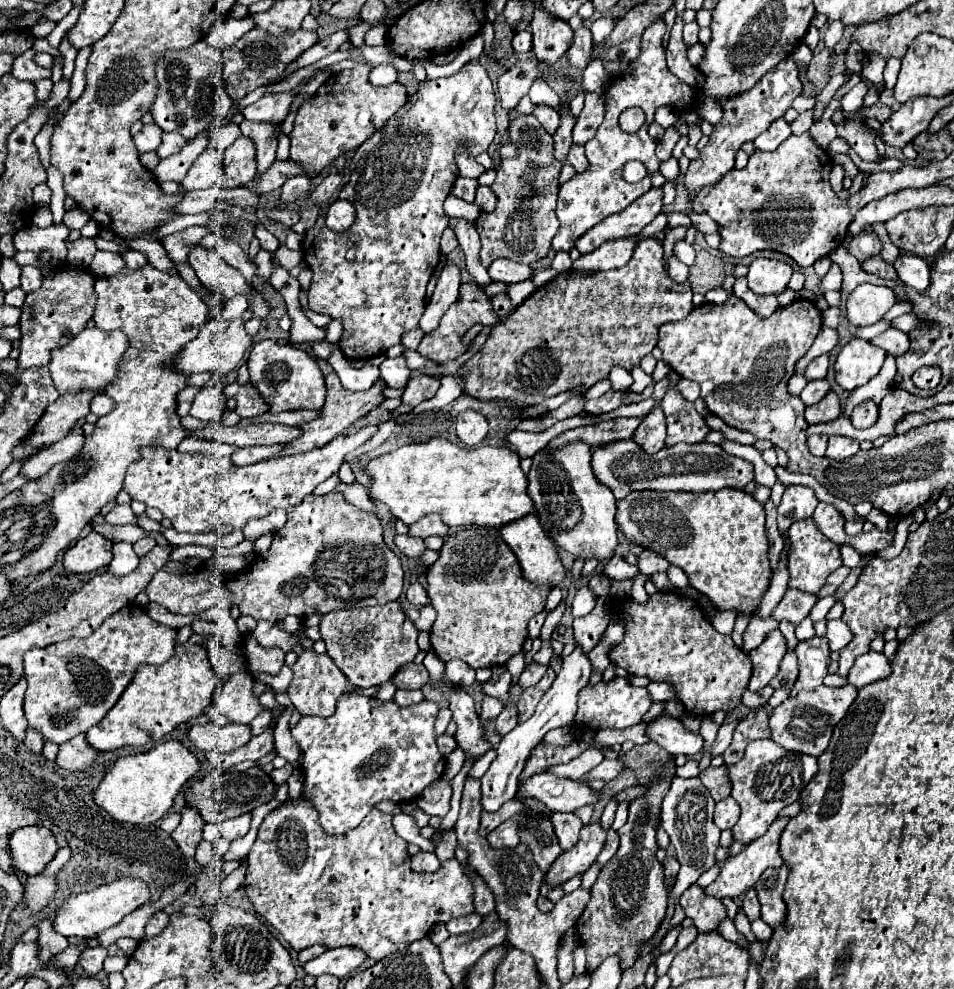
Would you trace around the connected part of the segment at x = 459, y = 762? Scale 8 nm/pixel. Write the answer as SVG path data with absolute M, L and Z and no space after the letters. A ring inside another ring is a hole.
M454 749L454 751L450 753L450 757L446 759L446 771L444 771L442 777L444 777L448 783L452 783L454 775L462 769L462 765L464 765L464 751L462 751L462 749Z

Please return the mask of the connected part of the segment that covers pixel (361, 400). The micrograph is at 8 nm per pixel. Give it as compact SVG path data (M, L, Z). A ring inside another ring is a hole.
M330 373L326 375L326 401L324 401L324 407L320 409L320 417L308 421L308 423L300 423L300 437L296 437L292 443L284 443L284 449L276 455L276 457L282 457L282 455L296 455L296 453L306 453L306 451L312 451L312 449L318 449L318 447L324 447L326 443L330 443L336 435L340 435L344 429L348 429L354 421L358 421L360 417L364 417L372 407L380 405L382 403L382 389L386 387L384 381L378 381L372 389L368 391L362 391L362 393L352 393L352 391L346 391L342 389L340 381L338 381L338 375L336 373Z

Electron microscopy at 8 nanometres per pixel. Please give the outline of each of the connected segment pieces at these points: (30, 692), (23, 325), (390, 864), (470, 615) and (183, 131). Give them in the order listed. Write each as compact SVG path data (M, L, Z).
M130 603L104 619L104 623L88 637L88 639L66 639L56 645L48 645L42 649L30 649L24 653L24 671L26 671L26 697L24 697L24 713L28 725L38 729L44 739L54 741L58 745L66 743L68 739L86 733L92 725L100 723L104 715L114 707L120 699L122 691L132 681L136 669L140 665L162 665L174 655L176 647L176 629L156 623L150 615L136 603Z
M56 269L54 277L46 277L42 287L34 293L26 295L26 303L20 315L20 357L18 367L42 367L50 363L50 351L56 347L64 347L70 339L74 339L86 323L94 315L96 307L96 293L94 293L96 279L86 269Z
M304 795L290 799L286 805L264 817L258 829L258 839L246 859L248 899L296 951L314 943L322 943L328 949L352 945L364 949L370 959L378 961L390 953L406 949L416 939L426 937L436 923L448 923L450 917L474 913L474 885L462 865L456 859L448 859L436 873L414 873L410 869L406 841L394 833L392 817L378 809L372 809L360 827L334 837L320 827L316 809Z
M470 527L450 533L440 549L438 561L430 565L426 571L426 583L430 603L438 613L434 627L430 629L430 643L438 659L442 659L444 663L452 659L462 659L472 669L506 665L506 661L512 655L520 653L528 637L528 621L544 609L546 597L550 593L550 589L528 583L522 577L520 563L512 553L512 549L504 543L504 539L500 539L498 529L486 527Z
M200 39L198 43L194 43L194 47L188 47L184 51L164 51L164 55L156 63L158 93L150 107L150 113L156 121L156 125L160 125L164 131L176 131L182 137L196 137L198 133L206 131L212 125L212 121L224 121L224 117L230 111L232 99L228 97L226 87L224 87L222 65L218 61L220 57L222 57L222 53L216 47L208 45L206 39Z

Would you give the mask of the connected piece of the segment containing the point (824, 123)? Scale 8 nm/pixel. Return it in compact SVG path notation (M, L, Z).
M835 100L825 109L822 119L813 123L810 127L810 133L815 143L824 150L837 137L837 129L832 122L832 116L838 110L842 110L841 102L840 100Z

